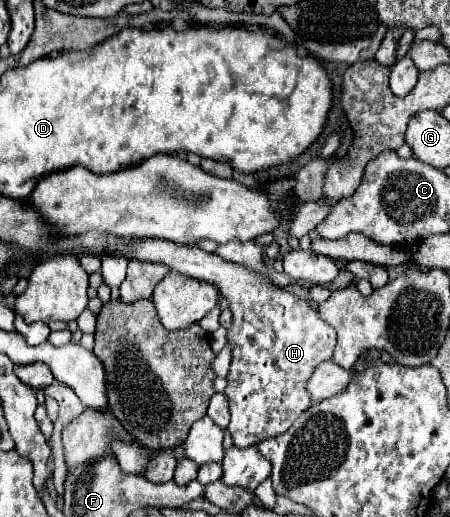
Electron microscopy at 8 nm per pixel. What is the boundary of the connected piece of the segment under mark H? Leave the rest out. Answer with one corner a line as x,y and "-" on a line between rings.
164,239
132,241
128,245
120,245
116,251
100,253
100,257
102,255
166,265
176,273
216,285
220,295
230,303
234,323
228,329
228,339
234,343
234,357
228,373
226,395
232,415
228,431
234,437
234,445
250,447
276,437
310,407
310,397
306,393
308,377
316,365
332,357
336,333
304,299
274,287
270,281
260,281
260,277
256,277
256,273
248,273
248,269
236,269
236,265
220,261
214,253
206,253
190,245
176,245

